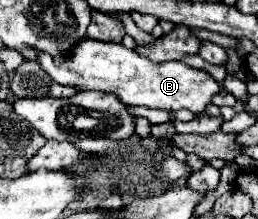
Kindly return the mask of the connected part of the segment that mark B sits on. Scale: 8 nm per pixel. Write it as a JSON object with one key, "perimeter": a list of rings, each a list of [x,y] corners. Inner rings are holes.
{"perimeter":[[[81,39],[57,65],[47,53],[37,53],[35,63],[61,85],[75,85],[83,91],[103,91],[121,97],[125,105],[145,105],[167,111],[189,109],[195,115],[211,103],[211,97],[219,93],[221,85],[205,71],[193,69],[181,61],[153,63],[135,49],[127,49],[121,43],[103,43],[97,39]]]}

